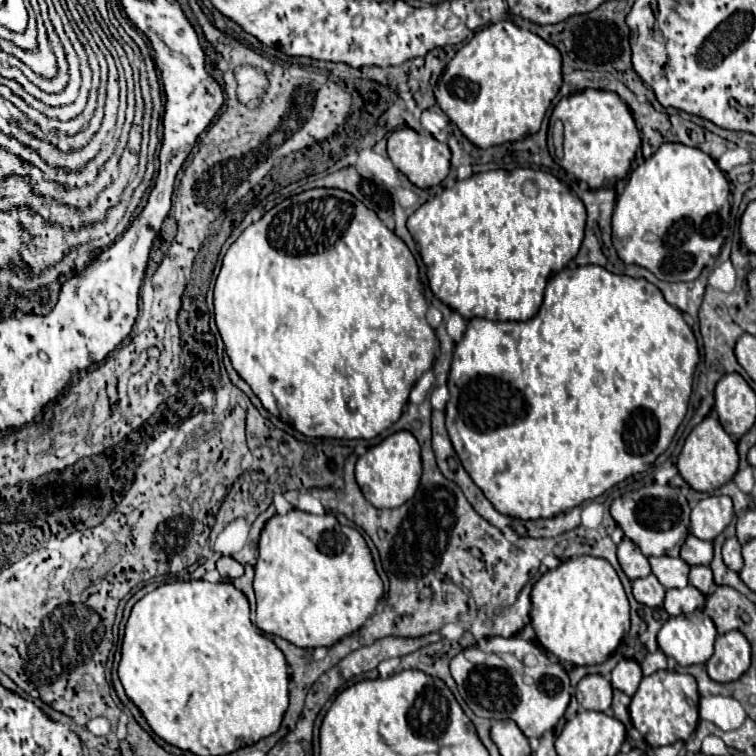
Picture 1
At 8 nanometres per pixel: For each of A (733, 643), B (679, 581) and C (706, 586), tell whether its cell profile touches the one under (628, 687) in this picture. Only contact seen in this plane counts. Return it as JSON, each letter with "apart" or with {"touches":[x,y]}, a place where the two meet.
{"A":"apart","B":"apart","C":"apart"}

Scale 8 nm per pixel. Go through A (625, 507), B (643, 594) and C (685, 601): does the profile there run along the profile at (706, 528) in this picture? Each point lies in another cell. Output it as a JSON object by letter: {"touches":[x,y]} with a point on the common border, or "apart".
{"A":{"touches":[689,520]},"B":"apart","C":"apart"}

